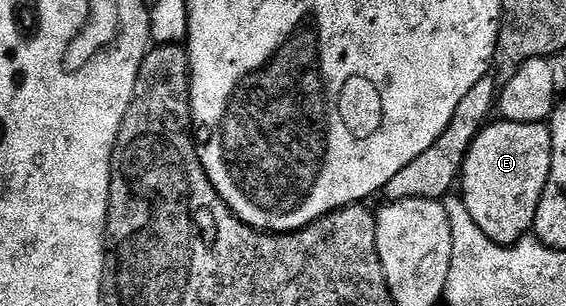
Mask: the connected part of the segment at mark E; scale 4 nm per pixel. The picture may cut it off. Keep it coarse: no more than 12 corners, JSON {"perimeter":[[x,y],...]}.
{"perimeter":[[502,119],[469,147],[459,191],[513,246],[550,176],[542,123]]}

